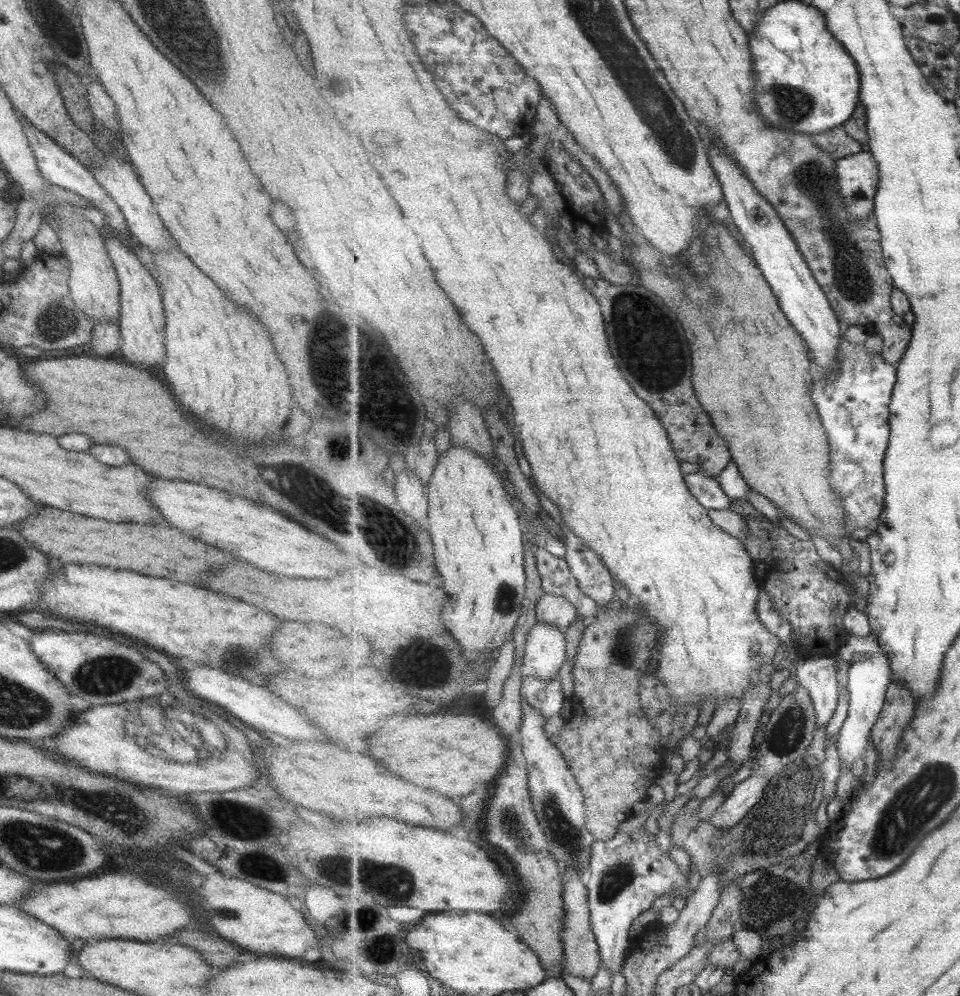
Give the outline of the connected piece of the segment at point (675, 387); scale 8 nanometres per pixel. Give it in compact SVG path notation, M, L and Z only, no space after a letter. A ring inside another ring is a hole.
M601 277L581 279L584 287L600 301L609 344L613 356L621 364L621 372L625 372L636 394L648 402L668 429L678 459L698 464L709 476L718 479L732 461L732 453L729 442L716 431L711 416L697 397L692 380L692 348L689 348L685 325L678 314L661 300L661 296L641 285L611 284Z

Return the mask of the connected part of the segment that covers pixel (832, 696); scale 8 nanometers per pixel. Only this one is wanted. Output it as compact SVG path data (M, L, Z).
M799 654L796 665L797 684L809 691L809 696L813 700L816 710L817 726L827 726L839 706L839 684L837 683L837 664L839 659L829 657L815 657L811 659L806 654Z

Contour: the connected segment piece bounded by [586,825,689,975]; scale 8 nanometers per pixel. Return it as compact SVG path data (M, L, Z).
M645 825L631 835L618 832L614 839L593 843L593 856L588 868L586 881L589 890L589 910L592 916L591 925L600 946L602 966L613 975L619 974L622 972L627 952L633 942L629 938L629 928L633 920L644 910L649 910L656 898L671 897L679 889L689 889L688 878L668 854L664 854L655 836L648 832Z

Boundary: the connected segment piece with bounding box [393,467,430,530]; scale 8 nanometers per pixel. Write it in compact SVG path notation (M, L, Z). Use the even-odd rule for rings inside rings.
M405 467L393 478L393 487L397 490L397 498L405 512L411 516L411 519L417 520L417 525L428 530L430 528L429 516L427 516L429 500L423 482Z

